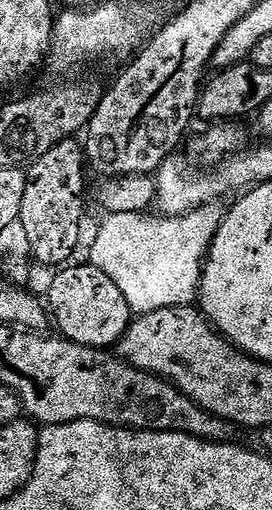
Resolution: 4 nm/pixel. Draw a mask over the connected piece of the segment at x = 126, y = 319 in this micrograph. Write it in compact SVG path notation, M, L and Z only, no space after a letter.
M90 263L74 265L60 268L55 273L59 274L51 281L51 290L45 296L50 316L59 324L59 329L63 332L60 334L66 340L75 345L106 350L118 343L126 333L127 326L133 320L131 308L129 303L125 303L125 295L117 291L117 283L113 283L105 271Z

